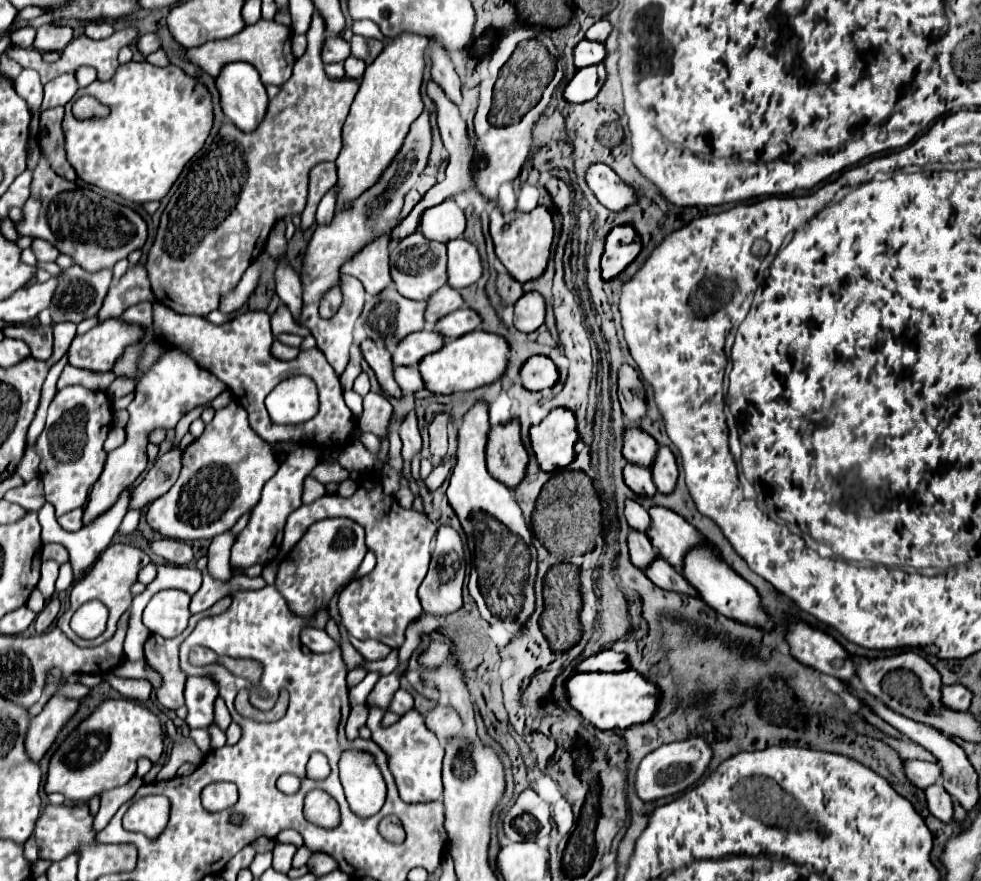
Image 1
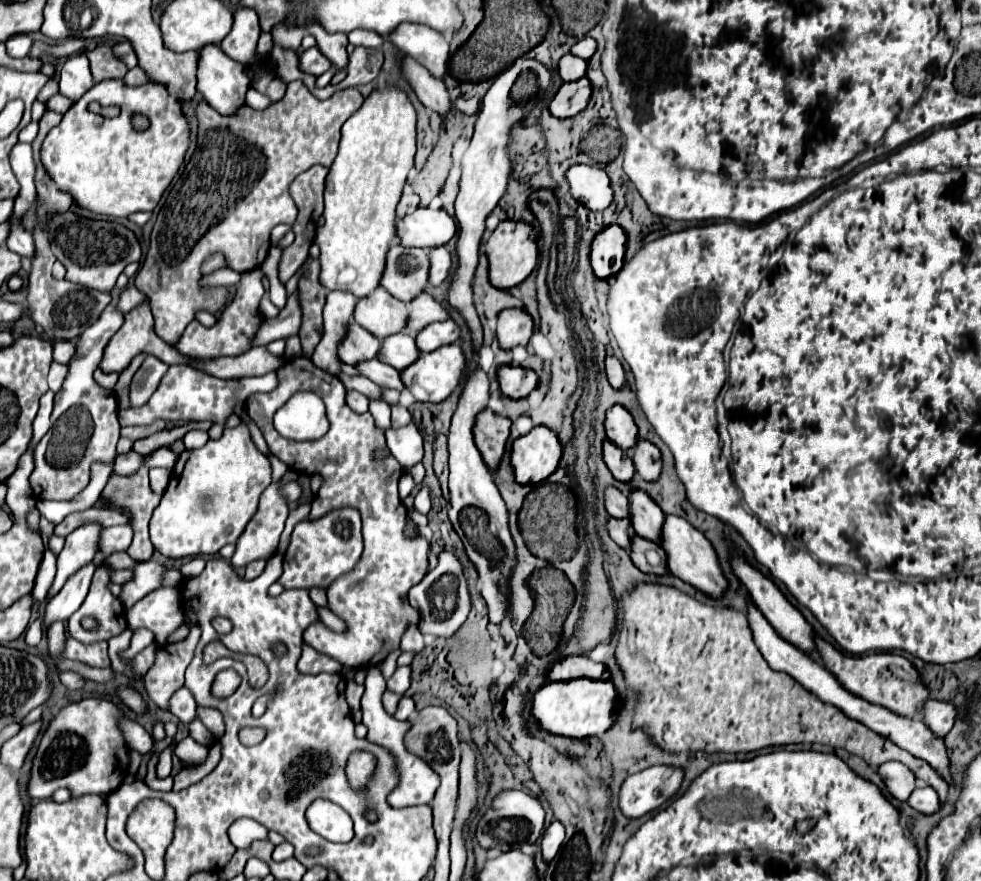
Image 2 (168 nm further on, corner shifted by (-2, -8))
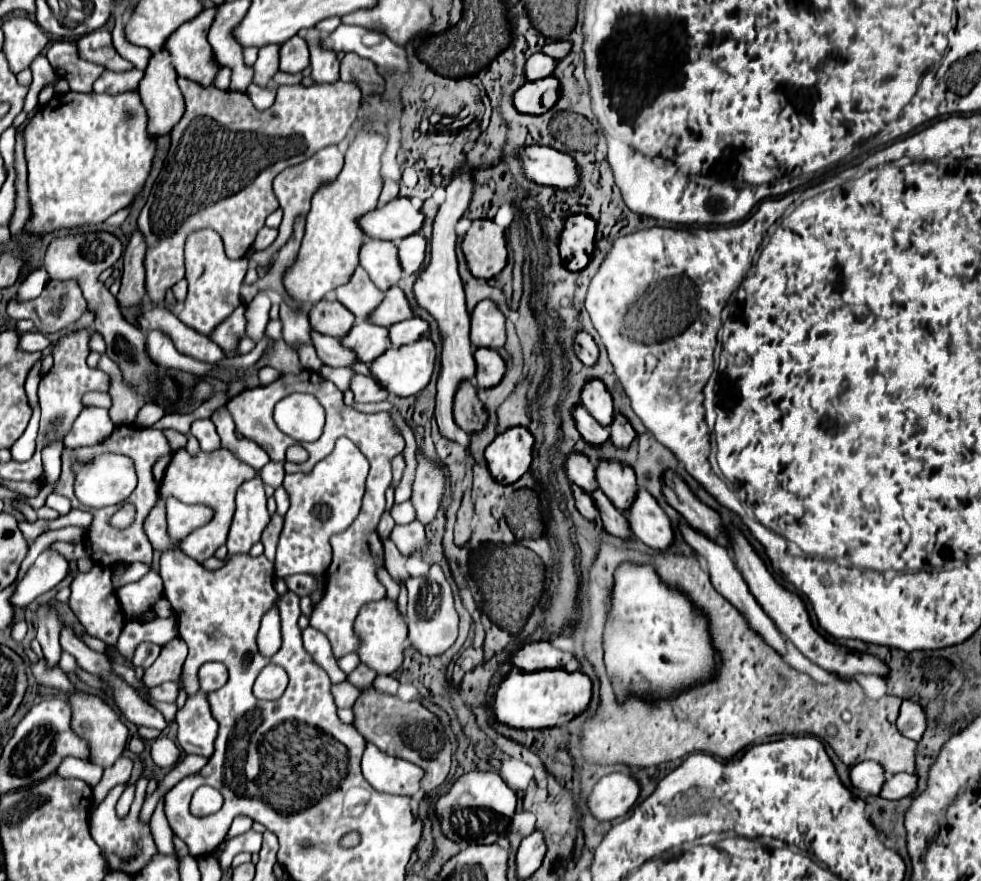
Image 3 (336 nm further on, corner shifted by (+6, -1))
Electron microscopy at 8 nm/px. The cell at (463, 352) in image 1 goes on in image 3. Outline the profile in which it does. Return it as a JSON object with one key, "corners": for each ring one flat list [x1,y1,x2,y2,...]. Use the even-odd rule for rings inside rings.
{"corners":[[422,338,410,346,402,346,402,348,390,348,386,350,386,354,382,354,382,358,374,360,370,370,374,380,384,386,390,394,396,396,414,396,420,390,424,390,432,378,436,366,436,346,432,340]]}

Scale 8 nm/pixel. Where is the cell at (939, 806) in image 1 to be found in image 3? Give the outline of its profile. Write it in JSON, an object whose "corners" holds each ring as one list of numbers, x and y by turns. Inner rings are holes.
{"corners":[[894,774,886,780,886,786,882,788,880,798,902,800,910,796,916,788,918,788,918,778,914,774]]}

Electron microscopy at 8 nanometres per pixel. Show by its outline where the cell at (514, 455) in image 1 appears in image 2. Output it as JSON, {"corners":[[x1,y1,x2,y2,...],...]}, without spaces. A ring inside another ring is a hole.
{"corners":[[486,409,478,413,474,423,474,441,482,459,490,469,496,469,506,447,506,439,510,435,510,419,496,415,494,411]]}

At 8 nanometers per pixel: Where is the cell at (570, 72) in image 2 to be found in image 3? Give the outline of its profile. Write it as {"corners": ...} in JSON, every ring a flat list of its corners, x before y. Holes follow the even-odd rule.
{"corners":[[536,52,526,64,526,78,532,82,542,80,556,70,556,64,558,62,554,58,548,58,544,52]]}

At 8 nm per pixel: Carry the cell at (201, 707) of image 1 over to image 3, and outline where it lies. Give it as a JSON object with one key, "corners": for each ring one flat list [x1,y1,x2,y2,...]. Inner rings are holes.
{"corners":[[164,682,158,688,150,688,150,696,154,700,158,700,158,702,170,702,170,704,176,702,178,692,180,692,178,682]]}

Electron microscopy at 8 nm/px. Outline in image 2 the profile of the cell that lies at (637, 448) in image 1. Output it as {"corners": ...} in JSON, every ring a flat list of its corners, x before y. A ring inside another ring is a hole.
{"corners":[[614,405,606,411,604,429,606,429,606,437,612,443,616,443,618,447,628,449,628,447,636,445,638,427,636,427,632,415,622,405]]}

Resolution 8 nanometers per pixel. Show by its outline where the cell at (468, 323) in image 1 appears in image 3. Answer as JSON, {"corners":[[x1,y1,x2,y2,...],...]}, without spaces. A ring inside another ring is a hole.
{"corners":[[410,318,404,322,398,322,390,328,390,342,392,346,406,346,416,340,430,336,430,324,422,318]]}

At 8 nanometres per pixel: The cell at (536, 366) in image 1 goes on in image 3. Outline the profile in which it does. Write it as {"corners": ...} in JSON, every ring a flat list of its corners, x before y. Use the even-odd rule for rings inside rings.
{"corners":[[478,348,476,354,476,380,480,388,494,388,502,382,506,374,506,364,496,350]]}

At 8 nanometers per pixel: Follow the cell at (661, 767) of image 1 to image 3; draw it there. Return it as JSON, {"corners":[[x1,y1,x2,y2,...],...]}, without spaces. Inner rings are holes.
{"corners":[[612,772,604,776,588,798,590,812,598,820,614,820,624,816,640,796,640,782,628,772]]}

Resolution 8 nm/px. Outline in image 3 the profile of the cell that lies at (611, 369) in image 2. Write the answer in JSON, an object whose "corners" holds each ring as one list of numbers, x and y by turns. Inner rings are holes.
{"corners":[[578,332,576,340,574,340,574,350,578,354,578,358,586,364,586,366,594,366,598,362,598,346,594,342,594,338,588,332]]}

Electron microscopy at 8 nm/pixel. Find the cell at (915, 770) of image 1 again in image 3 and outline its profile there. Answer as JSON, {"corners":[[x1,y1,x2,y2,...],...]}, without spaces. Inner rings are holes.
{"corners":[[866,760,866,762,856,764,850,770,850,780,860,790,866,790,870,794,880,794,882,786,886,782,886,772,884,772,884,766,880,762]]}

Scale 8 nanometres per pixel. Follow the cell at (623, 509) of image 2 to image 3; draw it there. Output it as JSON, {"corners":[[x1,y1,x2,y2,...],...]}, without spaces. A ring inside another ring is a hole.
{"corners":[[570,454,568,460,566,460,566,472,568,472,568,478,576,486,586,490,588,494,598,490,596,468,592,466,592,462,586,456,582,456,582,454]]}

